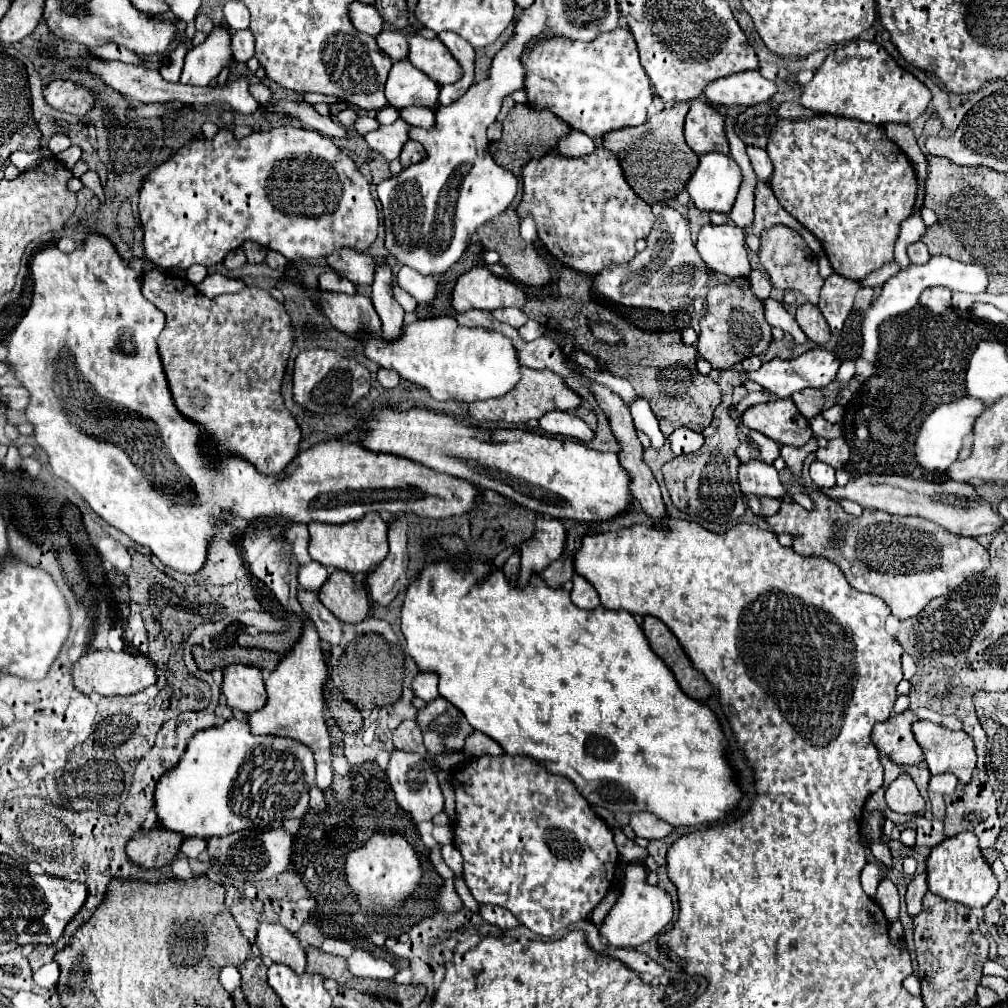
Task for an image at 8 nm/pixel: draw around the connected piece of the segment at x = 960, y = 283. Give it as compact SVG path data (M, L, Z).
M933 255L929 263L925 265L909 265L907 269L901 269L897 275L893 275L889 281L883 283L881 293L873 299L873 303L869 305L869 309L865 311L865 321L863 321L863 353L861 357L875 363L877 361L877 353L879 353L879 337L877 337L877 327L889 319L895 317L899 313L911 311L917 301L919 295L927 289L927 287L947 287L949 291L961 291L961 293L969 293L969 295L979 295L987 291L987 275L985 271L977 265L977 263L961 263L955 261L947 255Z

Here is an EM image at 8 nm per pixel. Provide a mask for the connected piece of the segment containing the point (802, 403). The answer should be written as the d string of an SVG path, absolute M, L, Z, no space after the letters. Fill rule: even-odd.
M803 389L803 391L797 391L793 393L793 403L797 405L797 409L801 411L801 415L811 421L815 415L819 415L823 411L823 403L825 403L825 397L819 389Z

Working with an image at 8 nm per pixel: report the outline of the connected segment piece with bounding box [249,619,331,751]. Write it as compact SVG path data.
M307 619L303 623L303 633L297 645L293 645L281 657L275 671L269 675L269 679L265 679L267 703L263 705L263 709L249 715L251 733L291 737L309 745L311 751L327 749L331 741L325 725L325 699L323 699L325 681L327 681L327 663L321 651L321 639L317 635L315 625Z

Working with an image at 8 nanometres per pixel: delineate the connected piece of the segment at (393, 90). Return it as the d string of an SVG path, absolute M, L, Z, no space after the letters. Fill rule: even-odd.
M405 59L393 63L385 83L385 97L395 109L411 105L433 109L439 103L439 85Z

